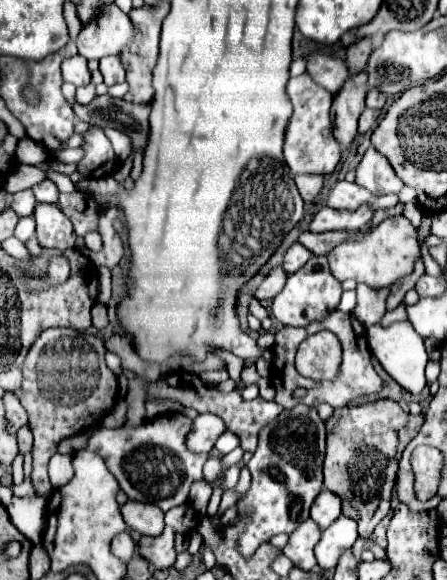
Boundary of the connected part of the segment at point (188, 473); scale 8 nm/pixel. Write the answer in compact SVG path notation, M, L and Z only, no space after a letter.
M166 412L140 426L122 426L116 430L98 428L90 436L88 448L104 458L108 470L130 500L150 502L168 512L174 506L186 504L188 490L196 480L202 480L202 466L208 460L208 454L192 454L186 450L184 440L190 426L190 418L178 412Z

